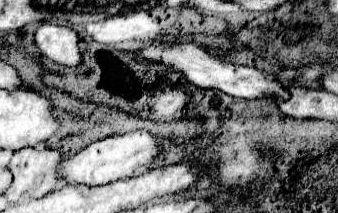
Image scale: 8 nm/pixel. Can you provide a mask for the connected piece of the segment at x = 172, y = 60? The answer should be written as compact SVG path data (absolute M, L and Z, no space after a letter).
M174 43L174 45L148 45L144 51L138 53L140 57L146 57L150 61L162 63L170 71L182 73L192 85L200 89L218 89L226 95L232 95L236 99L270 99L270 97L280 97L280 99L290 99L290 91L278 81L276 73L268 75L262 73L260 69L244 67L244 65L234 65L228 61L220 61L214 55L210 55L206 49L194 45L194 43Z

